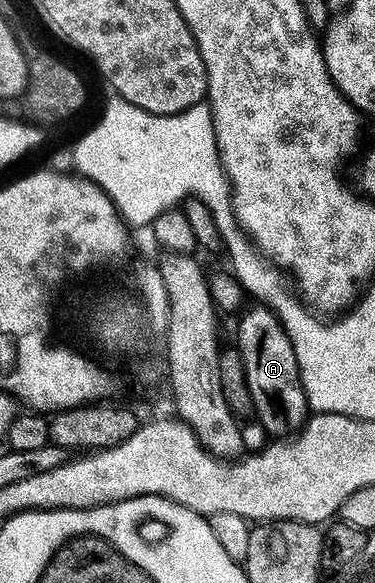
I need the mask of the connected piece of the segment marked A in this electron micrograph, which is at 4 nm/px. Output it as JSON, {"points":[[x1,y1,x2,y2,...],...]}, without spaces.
{"points":[[265,304,252,306,237,319,239,322,236,349,242,355,256,421,266,429,267,435,275,439,285,438,301,428,308,417,306,393,298,371,296,352,292,348,292,340,288,340,288,332,274,311]]}

